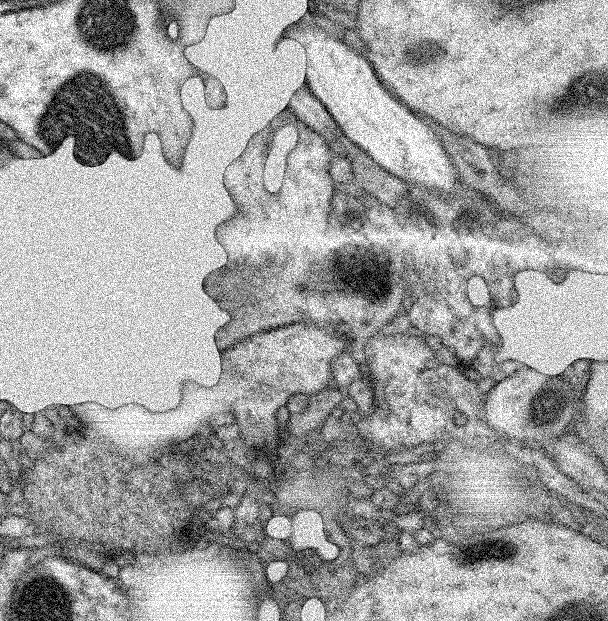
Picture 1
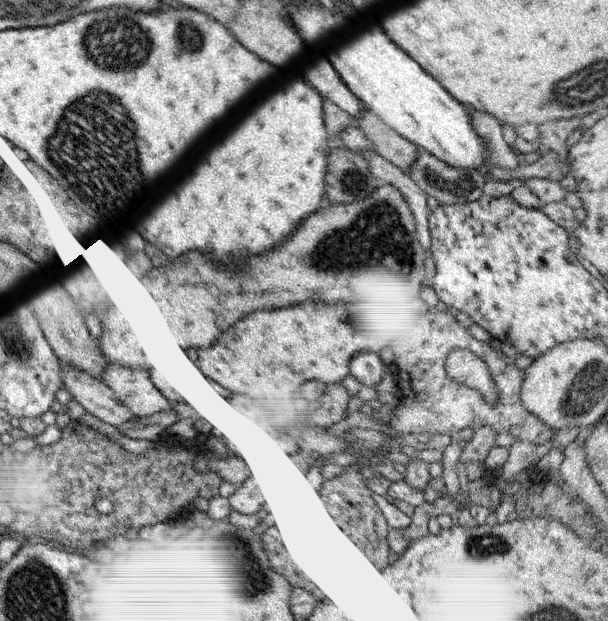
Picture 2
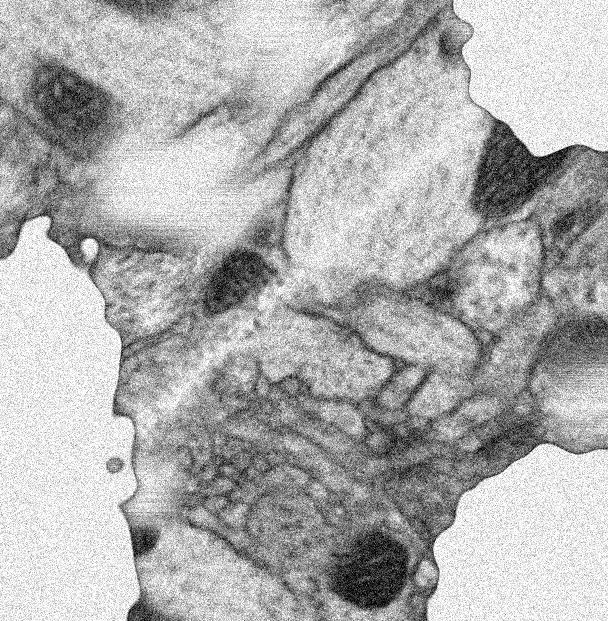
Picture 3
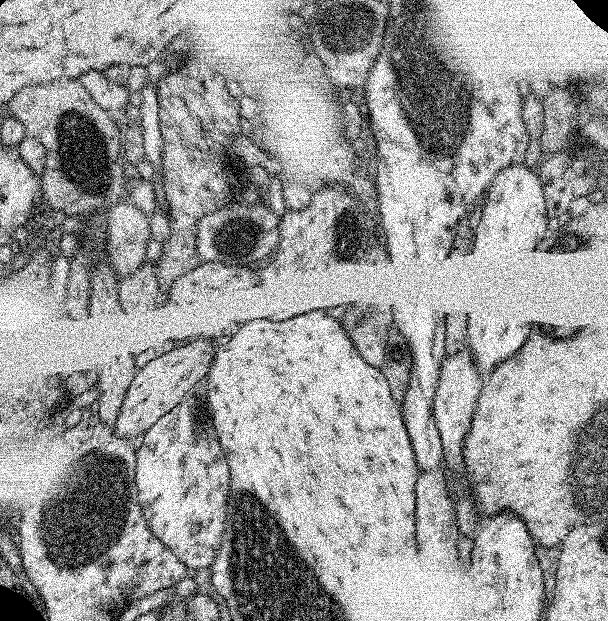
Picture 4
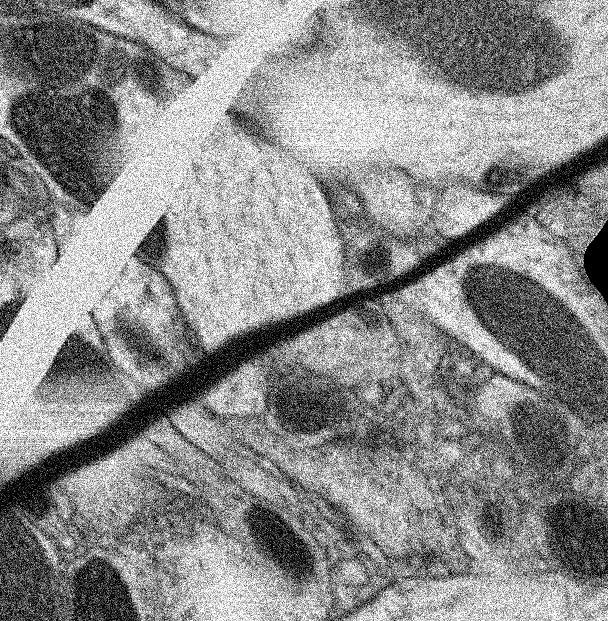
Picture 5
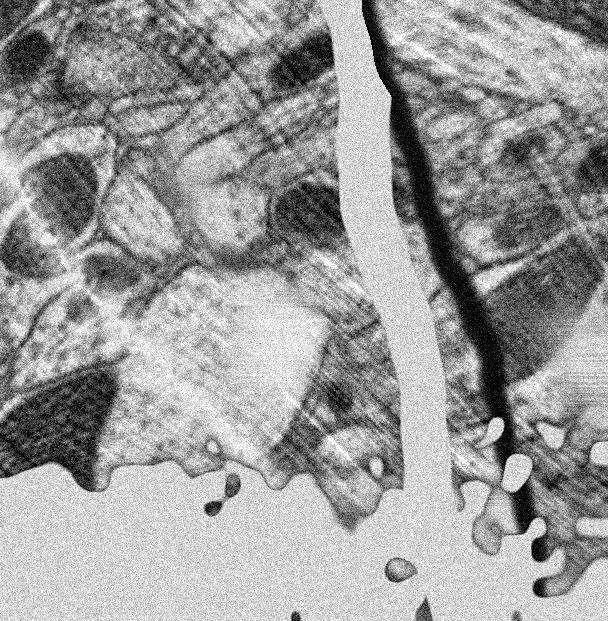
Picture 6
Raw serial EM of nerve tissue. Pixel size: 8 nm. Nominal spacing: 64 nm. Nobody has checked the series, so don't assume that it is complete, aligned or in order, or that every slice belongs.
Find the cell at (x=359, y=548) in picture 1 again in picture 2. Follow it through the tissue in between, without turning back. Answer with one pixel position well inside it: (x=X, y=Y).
(x=396, y=541)

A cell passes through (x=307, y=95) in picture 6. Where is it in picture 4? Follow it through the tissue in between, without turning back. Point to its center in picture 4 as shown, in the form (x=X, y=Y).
(x=126, y=233)

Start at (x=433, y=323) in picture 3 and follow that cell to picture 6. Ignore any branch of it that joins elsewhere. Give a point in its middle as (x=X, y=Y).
(x=132, y=212)

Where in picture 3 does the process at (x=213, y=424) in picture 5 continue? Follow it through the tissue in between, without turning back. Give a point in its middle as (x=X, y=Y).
(x=447, y=390)

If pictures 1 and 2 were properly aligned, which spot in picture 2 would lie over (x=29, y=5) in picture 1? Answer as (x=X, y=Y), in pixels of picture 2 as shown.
(x=31, y=23)

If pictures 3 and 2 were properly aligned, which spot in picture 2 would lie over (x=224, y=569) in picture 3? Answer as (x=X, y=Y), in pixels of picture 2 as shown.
(x=405, y=578)

